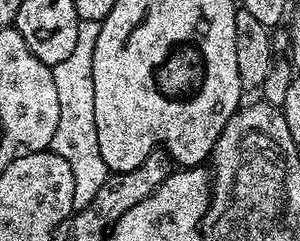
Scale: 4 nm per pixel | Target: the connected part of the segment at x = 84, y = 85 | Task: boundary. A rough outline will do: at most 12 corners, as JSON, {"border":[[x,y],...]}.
{"border":[[96,20],[51,67],[59,120],[50,148],[70,166],[74,206],[109,178],[94,126]]}

